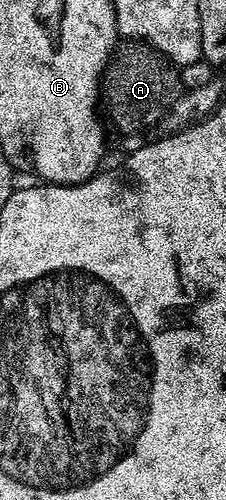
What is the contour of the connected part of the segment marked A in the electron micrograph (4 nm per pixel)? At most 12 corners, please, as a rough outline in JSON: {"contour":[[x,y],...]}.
{"contour":[[124,42],[101,76],[117,132],[164,118],[185,90],[151,44]]}

